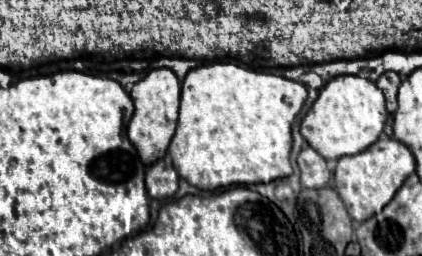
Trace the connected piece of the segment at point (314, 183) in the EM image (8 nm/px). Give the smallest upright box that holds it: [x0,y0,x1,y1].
[297,145,331,189]

